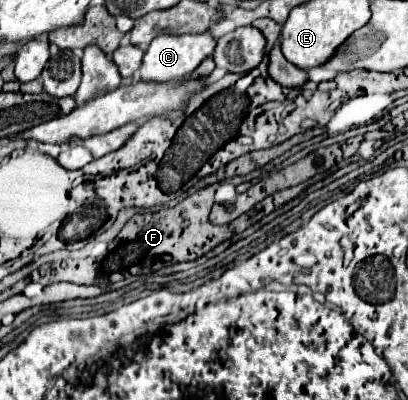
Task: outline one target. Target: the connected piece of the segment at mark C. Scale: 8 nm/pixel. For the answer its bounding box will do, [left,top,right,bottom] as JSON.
[140,32,216,82]

